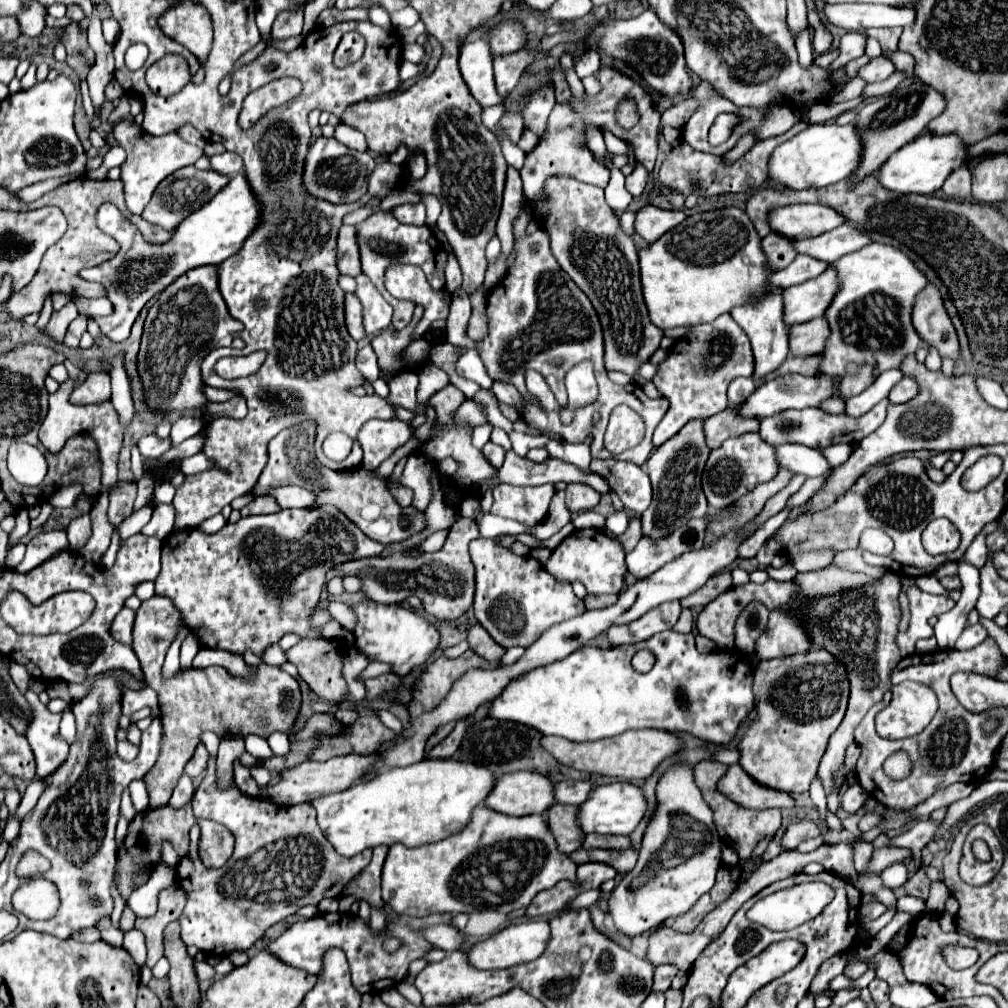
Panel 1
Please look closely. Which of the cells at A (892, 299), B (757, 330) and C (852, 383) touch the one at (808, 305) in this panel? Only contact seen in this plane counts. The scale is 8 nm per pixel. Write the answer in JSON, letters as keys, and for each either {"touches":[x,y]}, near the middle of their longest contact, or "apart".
{"A":{"touches":[836,291]},"B":{"touches":[783,309]},"C":"apart"}

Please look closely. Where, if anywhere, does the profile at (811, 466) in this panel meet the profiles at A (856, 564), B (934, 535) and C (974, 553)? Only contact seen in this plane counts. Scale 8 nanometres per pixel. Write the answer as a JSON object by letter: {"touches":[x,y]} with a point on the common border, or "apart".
{"A":"apart","B":"apart","C":"apart"}

